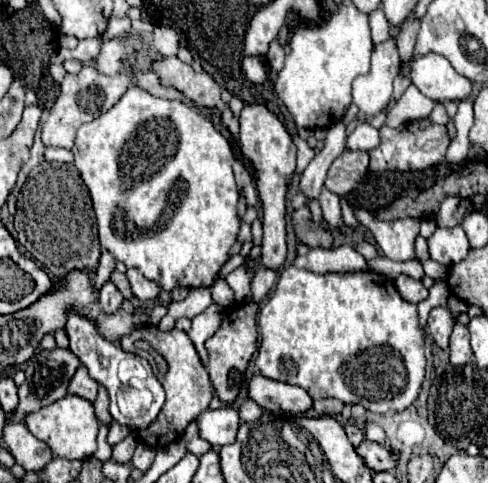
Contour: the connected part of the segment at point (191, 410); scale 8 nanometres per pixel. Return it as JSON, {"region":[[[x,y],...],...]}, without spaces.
{"region":[[[144,326],[144,328],[138,328],[130,338],[132,338],[132,342],[136,342],[136,340],[150,342],[150,346],[160,356],[164,356],[168,366],[170,366],[170,370],[162,376],[162,386],[164,386],[164,392],[166,392],[166,402],[164,402],[158,418],[148,428],[138,430],[140,442],[144,442],[144,444],[148,444],[150,448],[156,448],[156,450],[158,448],[166,448],[168,444],[176,442],[182,436],[184,428],[196,416],[200,416],[208,408],[210,400],[214,398],[212,382],[208,378],[206,368],[200,362],[200,356],[196,352],[192,340],[188,338],[188,334],[184,330],[174,328],[170,332],[160,332],[156,326]]]}

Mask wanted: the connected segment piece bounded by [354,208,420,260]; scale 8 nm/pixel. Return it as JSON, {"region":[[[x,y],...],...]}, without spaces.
{"region":[[[354,208],[354,216],[360,224],[364,224],[376,238],[378,248],[392,260],[417,259],[412,242],[418,236],[420,222],[416,218],[402,218],[392,222],[380,222],[372,218],[372,214],[364,208]]]}

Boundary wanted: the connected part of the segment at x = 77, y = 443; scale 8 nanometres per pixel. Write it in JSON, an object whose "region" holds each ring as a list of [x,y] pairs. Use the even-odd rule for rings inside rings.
{"region":[[[64,396],[56,400],[56,404],[50,404],[48,408],[42,408],[40,412],[34,412],[26,418],[28,430],[44,440],[54,456],[68,458],[68,460],[86,460],[96,450],[96,436],[98,436],[98,420],[94,416],[92,402],[80,398],[80,396]]]}

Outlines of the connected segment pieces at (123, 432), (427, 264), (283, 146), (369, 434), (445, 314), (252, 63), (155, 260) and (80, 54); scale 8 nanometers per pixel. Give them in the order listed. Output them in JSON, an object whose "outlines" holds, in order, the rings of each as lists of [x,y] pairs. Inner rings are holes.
{"outlines":[[[[114,422],[114,424],[112,424],[112,428],[110,428],[110,432],[108,432],[108,444],[110,444],[110,446],[114,446],[114,444],[122,442],[122,440],[124,440],[126,436],[130,436],[130,434],[132,434],[132,428],[130,428],[130,426]]],[[[426,260],[420,261],[425,271],[425,275],[433,278],[435,281],[441,281],[446,279],[446,266],[433,261],[433,260]]],[[[246,104],[240,112],[240,150],[256,170],[256,188],[262,200],[262,264],[280,268],[286,258],[286,192],[296,170],[296,146],[284,124],[264,104]]],[[[374,422],[366,424],[366,438],[372,440],[372,442],[378,442],[378,444],[384,444],[384,442],[386,442],[384,430],[382,430],[378,424],[374,424]]],[[[432,308],[428,316],[428,334],[434,338],[434,342],[449,351],[450,332],[452,332],[454,320],[446,308]]],[[[244,58],[244,60],[242,60],[242,72],[244,72],[244,76],[246,76],[250,82],[254,82],[254,84],[266,82],[266,70],[264,70],[264,66],[260,64],[258,58]]],[[[132,84],[128,88],[128,92],[118,100],[118,104],[114,104],[106,114],[98,116],[96,120],[92,120],[88,124],[82,124],[78,128],[78,136],[76,136],[76,144],[74,144],[72,152],[74,152],[74,164],[80,170],[82,180],[88,186],[90,196],[92,196],[102,248],[110,250],[114,254],[114,258],[124,262],[128,268],[138,268],[148,280],[160,284],[162,290],[166,290],[166,292],[170,292],[176,286],[182,286],[182,288],[208,288],[208,286],[214,284],[214,280],[218,278],[220,268],[230,258],[228,252],[230,252],[232,244],[238,238],[238,230],[240,230],[242,220],[238,216],[238,188],[236,188],[234,172],[232,172],[232,164],[234,164],[232,148],[230,148],[228,140],[214,128],[214,124],[206,116],[198,114],[194,108],[186,106],[180,100],[158,98],[158,96],[152,96],[150,92],[142,90],[140,86]]],[[[84,38],[80,40],[78,48],[72,50],[72,58],[78,58],[80,62],[90,62],[100,54],[102,48],[102,38]]]]}

